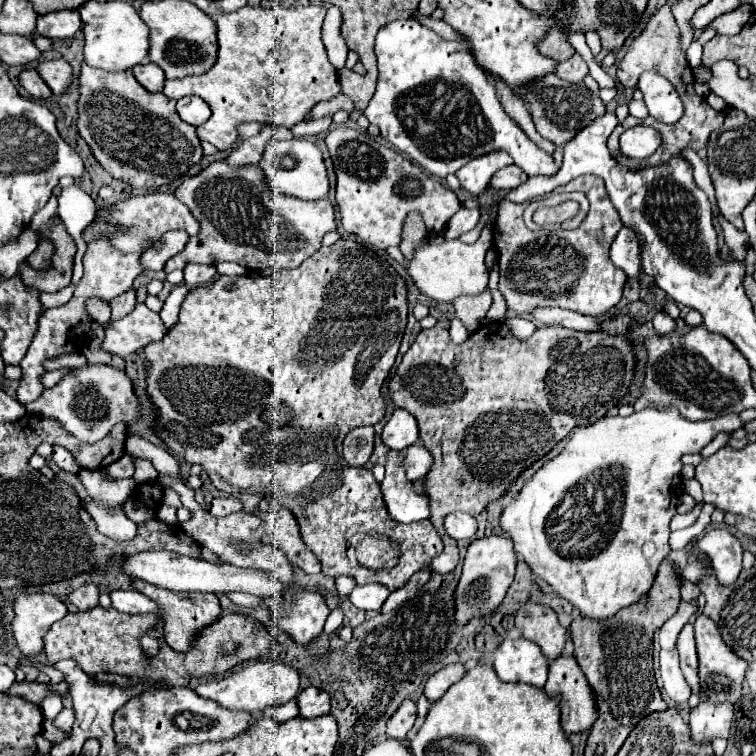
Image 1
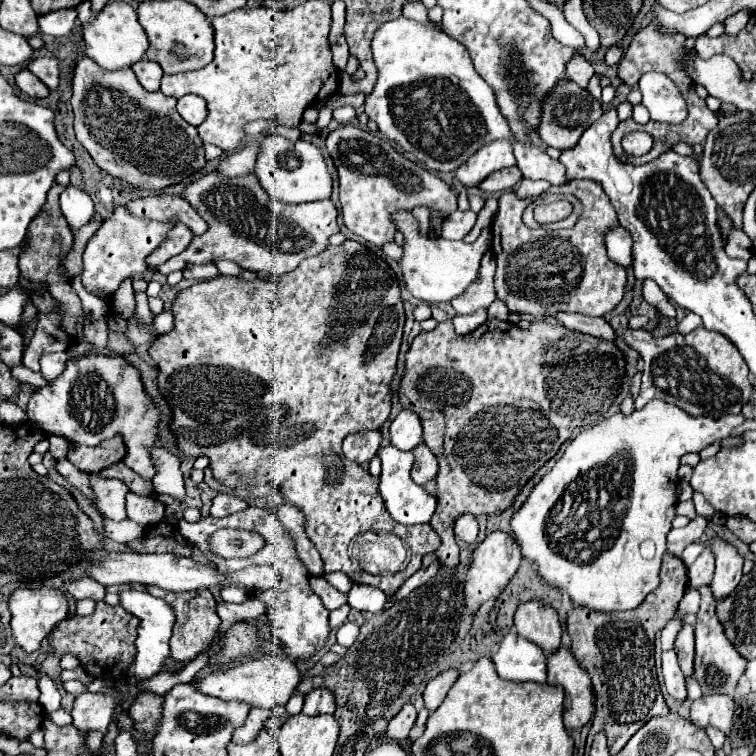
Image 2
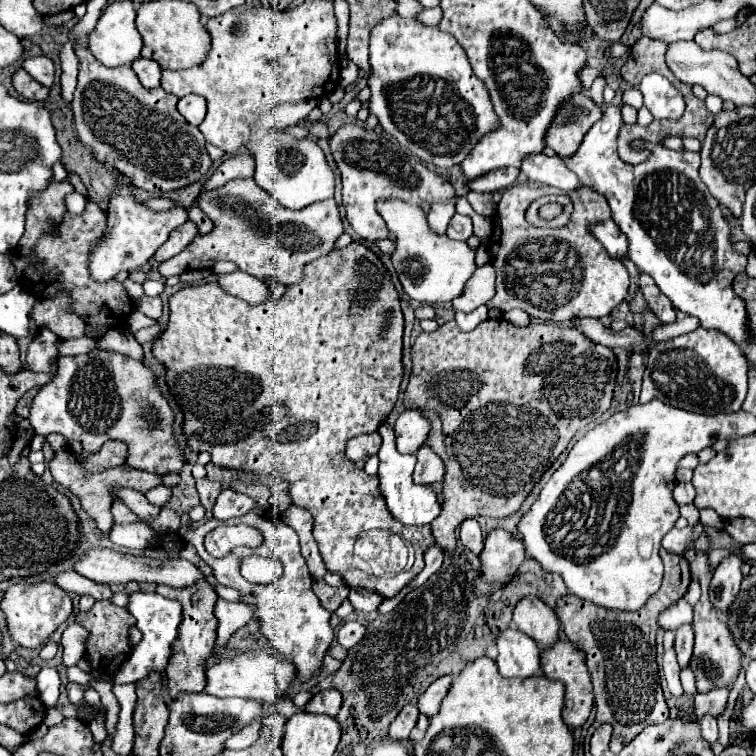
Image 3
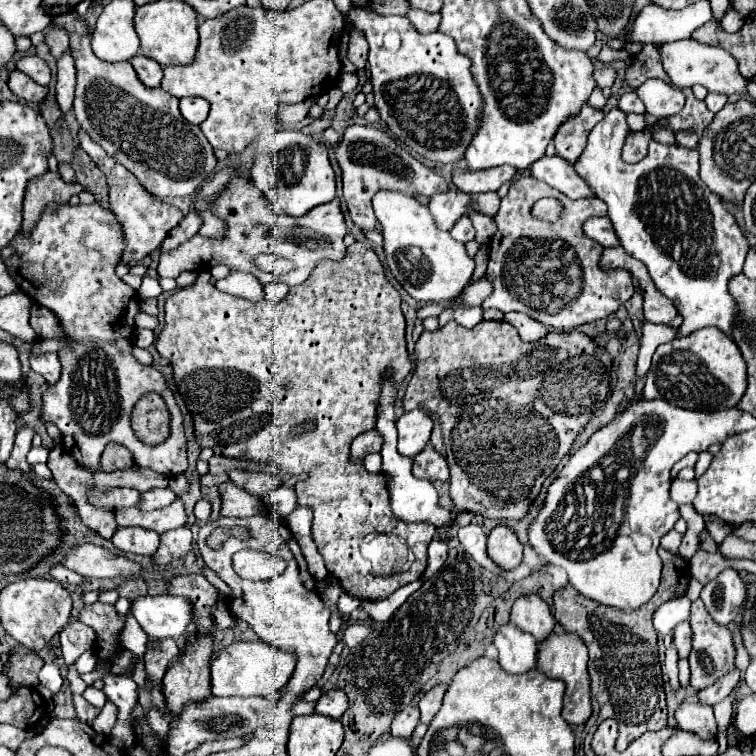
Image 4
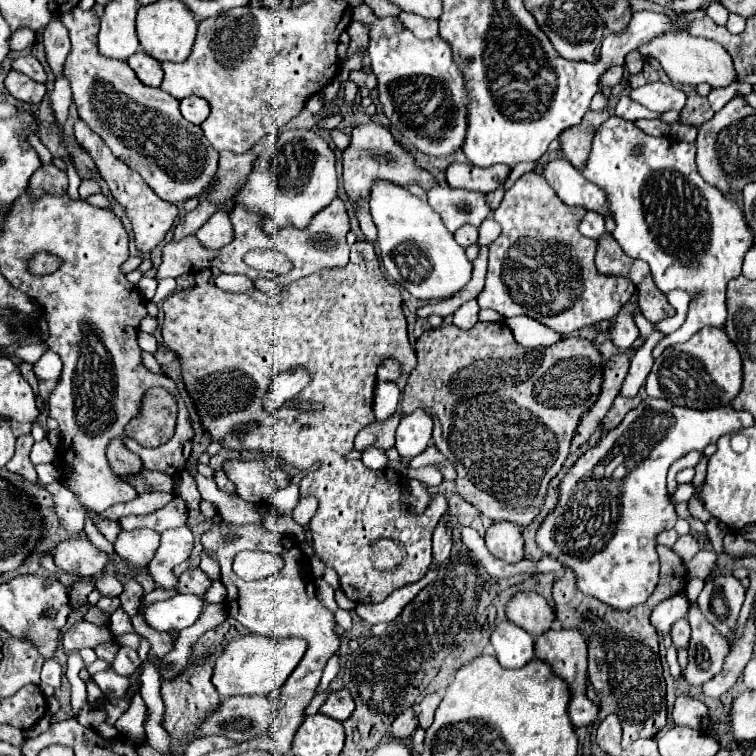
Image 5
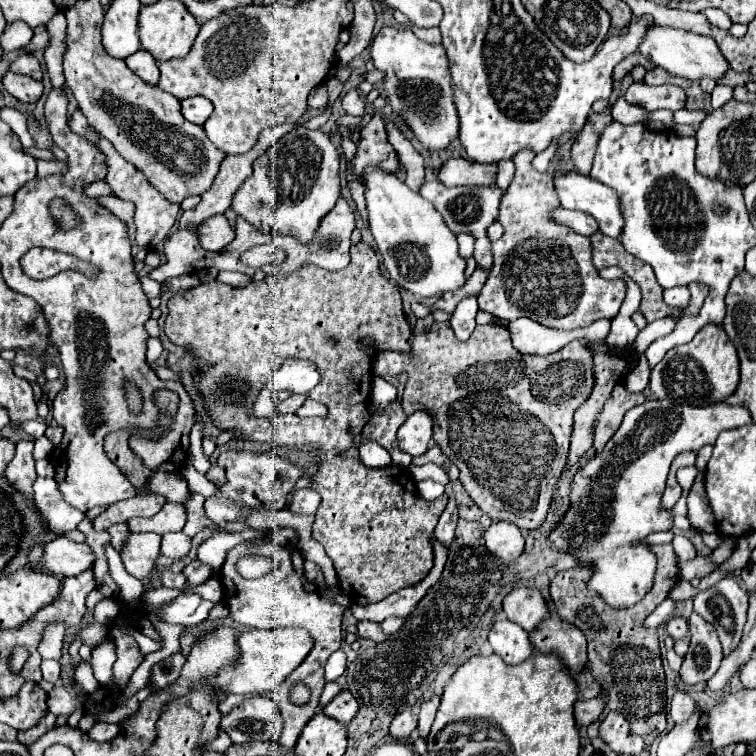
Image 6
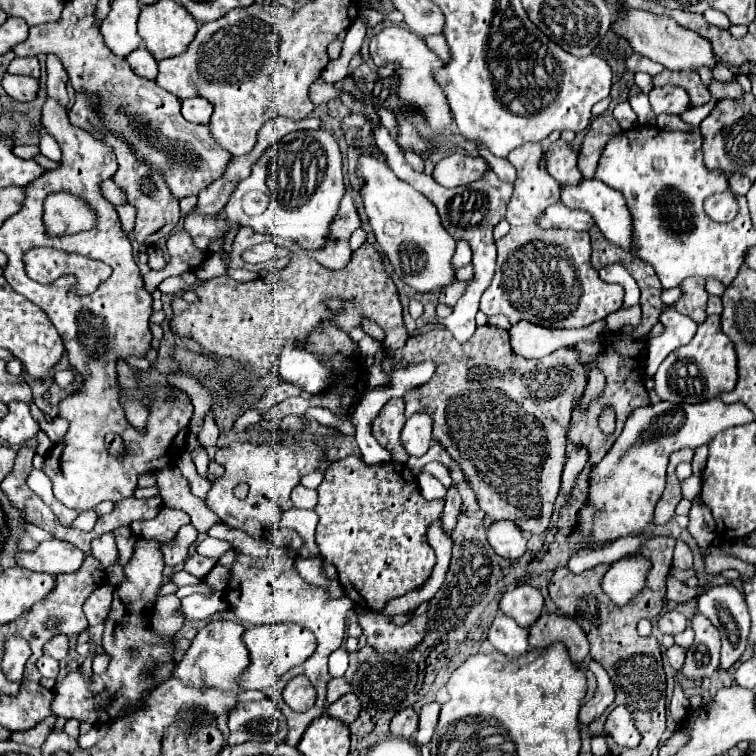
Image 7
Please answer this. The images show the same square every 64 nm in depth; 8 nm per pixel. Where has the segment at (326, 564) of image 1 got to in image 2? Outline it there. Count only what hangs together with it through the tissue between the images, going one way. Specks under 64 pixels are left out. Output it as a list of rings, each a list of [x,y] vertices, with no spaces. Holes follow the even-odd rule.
[[[344,240],[340,246],[324,248],[324,252],[320,252],[320,256],[302,260],[300,266],[292,274],[286,272],[284,276],[256,278],[252,282],[246,282],[246,280],[240,280],[234,276],[216,276],[208,282],[194,284],[194,286],[180,292],[180,296],[174,300],[172,308],[176,314],[174,316],[174,328],[168,334],[158,336],[152,342],[148,354],[158,366],[158,378],[156,378],[158,390],[162,392],[164,400],[168,402],[168,406],[172,410],[170,430],[176,436],[176,448],[188,458],[206,456],[210,460],[210,470],[212,470],[214,478],[222,486],[242,488],[242,486],[250,484],[250,478],[258,476],[258,470],[260,470],[260,482],[262,484],[274,482],[274,478],[276,478],[276,490],[282,492],[282,498],[288,504],[292,504],[304,512],[308,538],[312,540],[312,544],[320,552],[326,574],[344,572],[356,584],[370,584],[368,572],[360,572],[360,564],[356,564],[356,556],[352,556],[354,540],[366,532],[396,534],[400,540],[404,540],[404,544],[408,544],[408,548],[412,548],[412,560],[410,560],[408,568],[404,568],[404,572],[396,572],[396,576],[388,576],[386,580],[378,580],[378,588],[384,590],[388,596],[392,596],[422,566],[422,558],[426,554],[434,554],[440,548],[440,536],[436,536],[436,532],[432,530],[430,524],[418,524],[418,526],[396,524],[388,516],[388,510],[384,508],[384,500],[380,500],[380,492],[376,488],[378,478],[374,478],[368,470],[364,470],[356,462],[350,462],[342,454],[344,436],[358,432],[358,430],[372,430],[372,428],[378,430],[388,420],[388,414],[390,414],[390,380],[396,372],[396,358],[398,358],[402,328],[404,328],[404,320],[406,320],[404,304],[400,298],[400,284],[398,284],[398,278],[392,272],[392,268],[378,254],[368,250],[364,244],[360,244],[356,240]]]

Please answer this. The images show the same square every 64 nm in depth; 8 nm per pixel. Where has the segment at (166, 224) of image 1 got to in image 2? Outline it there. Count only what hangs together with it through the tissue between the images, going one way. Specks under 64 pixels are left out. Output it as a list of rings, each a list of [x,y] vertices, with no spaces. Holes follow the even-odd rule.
[[[156,194],[148,198],[136,198],[130,200],[126,208],[128,212],[132,212],[132,216],[140,216],[146,220],[172,220],[172,216],[176,216],[176,224],[186,224],[196,236],[204,234],[208,228],[198,212],[180,196]]]

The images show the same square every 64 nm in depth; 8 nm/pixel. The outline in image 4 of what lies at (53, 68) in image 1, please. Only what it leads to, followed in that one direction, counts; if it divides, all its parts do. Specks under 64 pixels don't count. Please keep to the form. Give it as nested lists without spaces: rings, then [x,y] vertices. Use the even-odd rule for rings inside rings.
[[[24,56],[22,60],[16,62],[16,68],[22,70],[24,74],[28,74],[34,82],[38,82],[42,86],[50,84],[50,76],[52,76],[50,66],[40,56]]]

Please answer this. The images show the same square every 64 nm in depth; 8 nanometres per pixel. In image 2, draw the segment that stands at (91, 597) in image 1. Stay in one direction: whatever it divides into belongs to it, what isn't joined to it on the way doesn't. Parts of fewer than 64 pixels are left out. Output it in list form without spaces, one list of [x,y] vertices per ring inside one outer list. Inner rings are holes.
[[[80,578],[80,580],[74,580],[74,582],[68,582],[66,584],[66,592],[76,598],[78,602],[84,600],[84,598],[90,598],[94,602],[100,602],[106,594],[104,586],[92,578]]]

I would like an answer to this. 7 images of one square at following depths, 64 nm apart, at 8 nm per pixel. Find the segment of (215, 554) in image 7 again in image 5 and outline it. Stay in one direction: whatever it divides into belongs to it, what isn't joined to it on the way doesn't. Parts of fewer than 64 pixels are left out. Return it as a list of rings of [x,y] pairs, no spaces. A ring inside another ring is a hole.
[[[202,552],[202,562],[200,562],[200,570],[210,578],[210,580],[214,580],[214,582],[220,582],[220,568],[218,568],[218,564],[206,554],[206,552]]]

